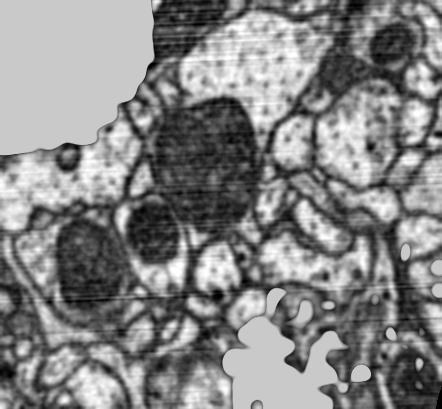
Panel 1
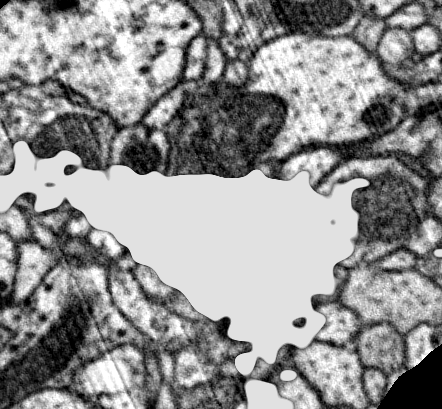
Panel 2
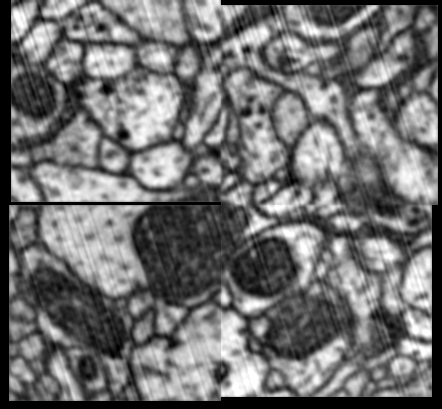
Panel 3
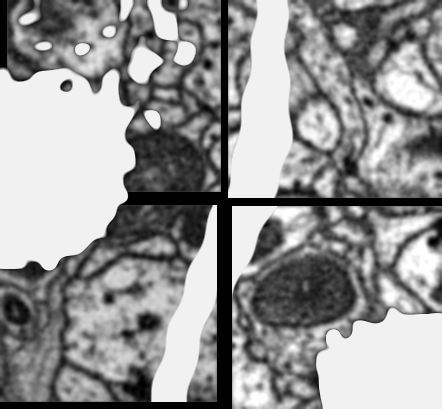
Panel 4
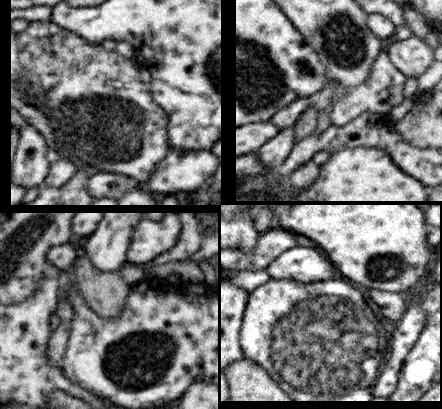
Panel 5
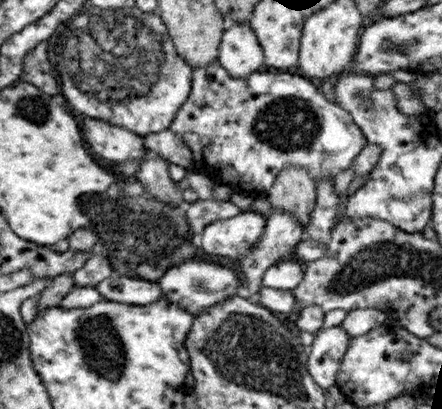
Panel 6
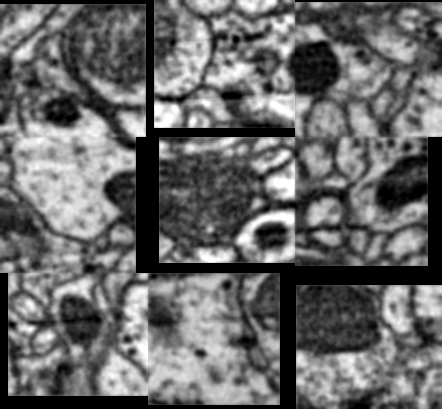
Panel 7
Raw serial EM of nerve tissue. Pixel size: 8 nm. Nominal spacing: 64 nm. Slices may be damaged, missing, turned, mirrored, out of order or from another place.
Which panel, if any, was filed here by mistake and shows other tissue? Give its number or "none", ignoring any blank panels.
none

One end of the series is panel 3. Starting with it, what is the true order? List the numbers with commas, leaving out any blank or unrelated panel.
3, 1, 4, 2, 7, 6, 5

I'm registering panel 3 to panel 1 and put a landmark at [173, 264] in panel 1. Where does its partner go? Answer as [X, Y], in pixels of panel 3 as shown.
[285, 240]

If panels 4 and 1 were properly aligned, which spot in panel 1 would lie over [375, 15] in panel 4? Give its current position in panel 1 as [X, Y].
[339, 404]

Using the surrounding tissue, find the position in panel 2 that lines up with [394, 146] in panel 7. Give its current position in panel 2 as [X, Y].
[107, 331]

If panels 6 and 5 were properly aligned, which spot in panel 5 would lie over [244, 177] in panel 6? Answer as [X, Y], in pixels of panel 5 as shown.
[159, 296]

